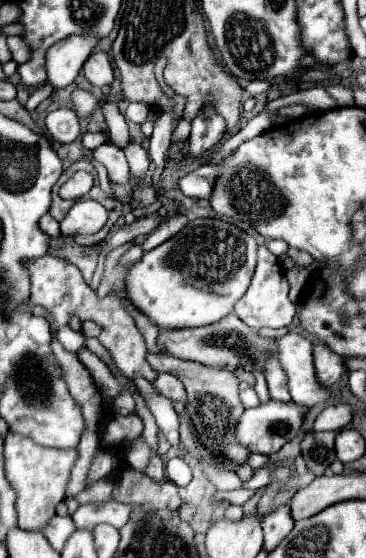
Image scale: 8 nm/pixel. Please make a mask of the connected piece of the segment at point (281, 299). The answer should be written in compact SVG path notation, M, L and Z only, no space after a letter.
M262 245L258 249L258 265L252 277L252 283L248 287L248 291L244 293L244 297L236 303L234 313L252 329L260 329L260 327L288 327L294 319L296 313L296 305L288 299L288 281L284 277L284 269L282 265L278 265L278 257L274 257L266 245Z

